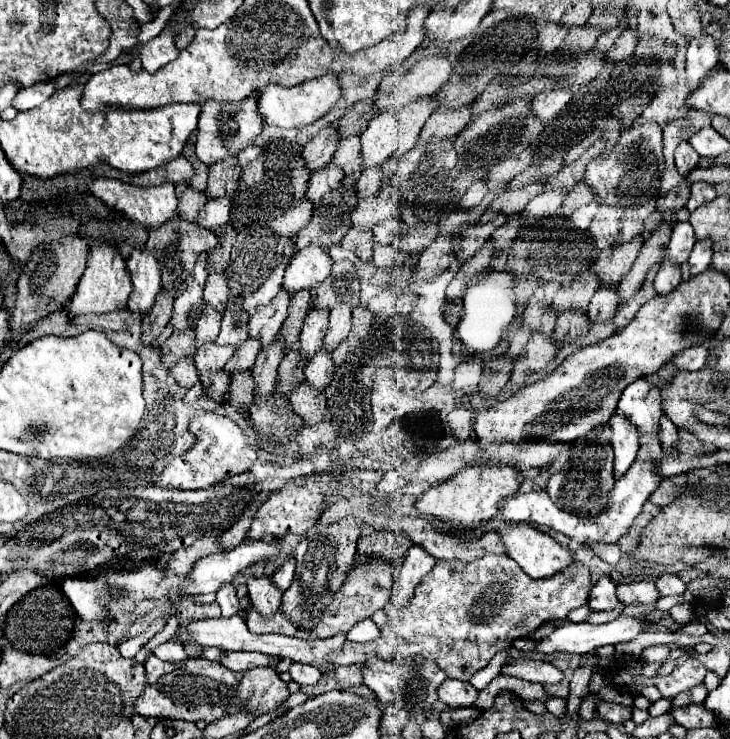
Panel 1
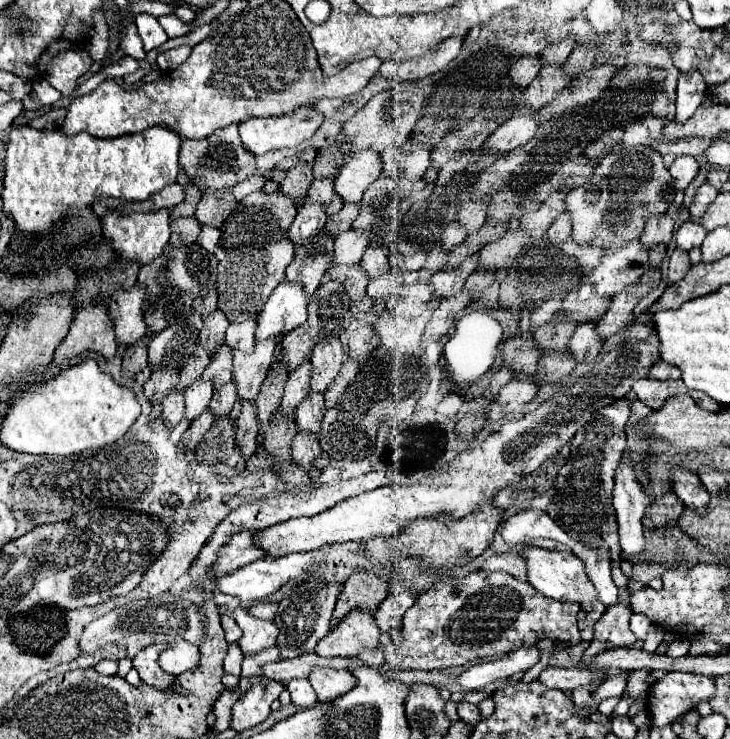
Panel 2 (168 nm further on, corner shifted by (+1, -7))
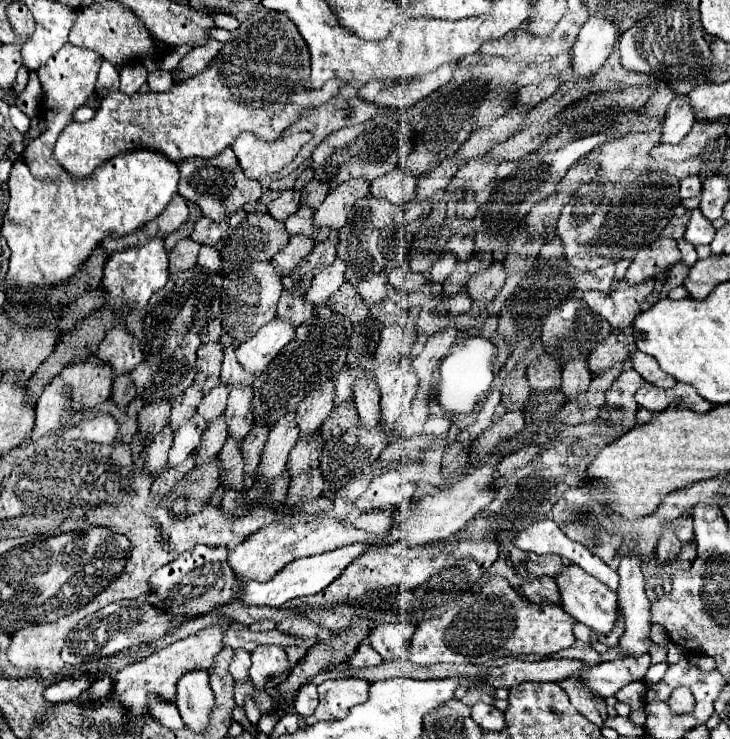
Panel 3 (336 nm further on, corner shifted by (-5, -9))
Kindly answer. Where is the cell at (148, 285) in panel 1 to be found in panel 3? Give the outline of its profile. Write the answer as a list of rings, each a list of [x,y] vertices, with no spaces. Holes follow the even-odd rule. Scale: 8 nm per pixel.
[[[115,326],[107,332],[105,340],[99,344],[97,360],[113,368],[113,376],[131,372],[143,360],[139,342],[125,330],[125,326]]]

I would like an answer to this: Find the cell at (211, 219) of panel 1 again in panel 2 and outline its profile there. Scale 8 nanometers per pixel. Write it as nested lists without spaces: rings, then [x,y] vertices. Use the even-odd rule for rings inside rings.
[[[203,226],[201,228],[201,234],[197,238],[197,242],[207,250],[207,252],[215,252],[217,250],[217,242],[219,242],[219,236],[221,236],[221,230],[215,228],[215,226]]]

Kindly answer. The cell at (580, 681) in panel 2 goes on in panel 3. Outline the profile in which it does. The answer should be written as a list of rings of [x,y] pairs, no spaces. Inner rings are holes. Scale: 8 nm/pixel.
[[[615,658],[603,662],[585,672],[583,684],[587,684],[593,694],[607,698],[629,682],[643,680],[643,658]]]

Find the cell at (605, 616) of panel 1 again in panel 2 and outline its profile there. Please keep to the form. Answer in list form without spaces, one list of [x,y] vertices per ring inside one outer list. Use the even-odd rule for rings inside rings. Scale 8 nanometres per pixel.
[[[525,546],[521,550],[521,558],[525,558],[525,564],[527,564],[527,582],[537,592],[549,598],[561,600],[561,602],[579,602],[579,606],[587,610],[587,617],[593,622],[597,622],[603,616],[605,606],[597,600],[597,592],[593,584],[589,582],[585,568],[581,566],[581,560],[575,554],[559,552],[559,550],[545,550],[537,546]]]

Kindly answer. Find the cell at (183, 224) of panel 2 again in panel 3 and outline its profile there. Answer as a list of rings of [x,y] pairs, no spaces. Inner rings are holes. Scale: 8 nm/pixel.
[[[183,238],[169,254],[169,274],[185,272],[193,268],[197,264],[197,252],[199,252],[199,244],[189,238]]]

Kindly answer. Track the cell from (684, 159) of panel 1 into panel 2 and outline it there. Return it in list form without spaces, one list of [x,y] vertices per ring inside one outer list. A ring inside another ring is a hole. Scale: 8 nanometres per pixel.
[[[679,156],[671,168],[669,168],[671,176],[673,176],[673,182],[677,186],[677,190],[685,190],[689,186],[689,182],[697,176],[699,172],[699,162],[697,158],[693,156]]]

